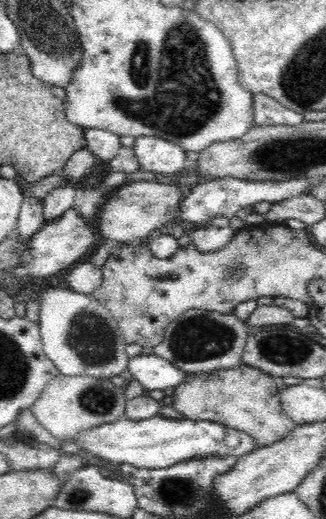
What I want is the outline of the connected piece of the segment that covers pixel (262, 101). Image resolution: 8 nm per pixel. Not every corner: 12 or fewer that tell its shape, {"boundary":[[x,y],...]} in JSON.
{"boundary":[[253,95],[255,126],[297,126],[303,115]]}

